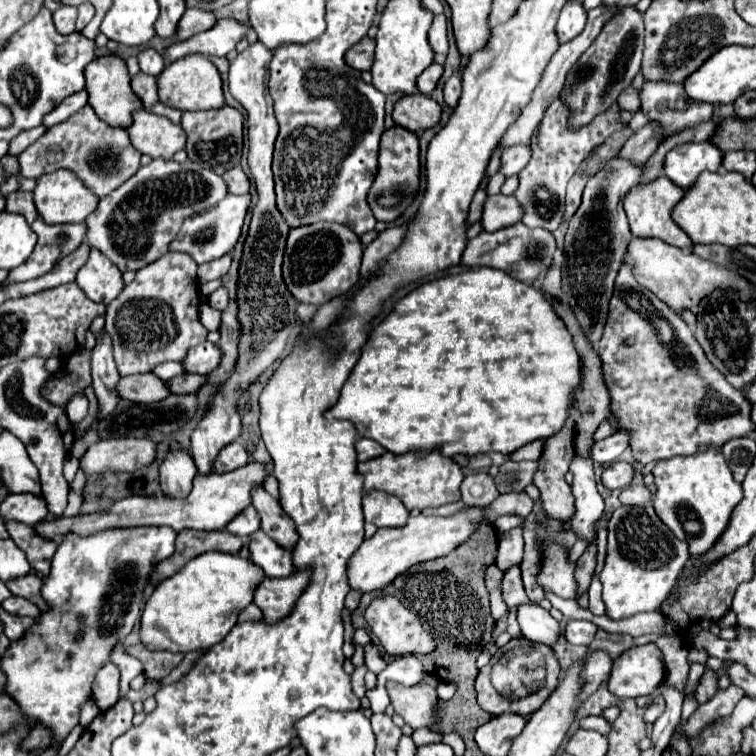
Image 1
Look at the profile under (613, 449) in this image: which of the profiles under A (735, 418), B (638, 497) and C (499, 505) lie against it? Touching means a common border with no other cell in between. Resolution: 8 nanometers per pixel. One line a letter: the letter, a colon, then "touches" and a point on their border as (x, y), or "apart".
A: touches (630, 434)
B: apart
C: apart

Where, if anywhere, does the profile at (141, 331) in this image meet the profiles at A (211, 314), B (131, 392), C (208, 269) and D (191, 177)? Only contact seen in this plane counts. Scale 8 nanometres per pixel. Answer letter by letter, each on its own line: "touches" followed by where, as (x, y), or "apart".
A: touches (199, 317)
B: touches (136, 373)
C: touches (196, 274)
D: touches (153, 261)

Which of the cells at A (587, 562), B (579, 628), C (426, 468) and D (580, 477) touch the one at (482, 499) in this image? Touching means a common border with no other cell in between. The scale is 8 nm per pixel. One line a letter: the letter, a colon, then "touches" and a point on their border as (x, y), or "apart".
A: apart
B: apart
C: touches (460, 485)
D: apart

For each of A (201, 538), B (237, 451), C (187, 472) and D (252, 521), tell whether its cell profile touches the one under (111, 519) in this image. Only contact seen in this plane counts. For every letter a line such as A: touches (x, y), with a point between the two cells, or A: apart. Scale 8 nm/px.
A: touches (201, 530)
B: touches (231, 470)
C: touches (180, 498)
D: touches (237, 515)

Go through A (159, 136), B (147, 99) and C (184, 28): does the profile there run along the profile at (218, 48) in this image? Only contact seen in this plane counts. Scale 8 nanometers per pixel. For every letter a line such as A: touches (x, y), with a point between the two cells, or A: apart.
A: apart
B: apart
C: touches (198, 33)

